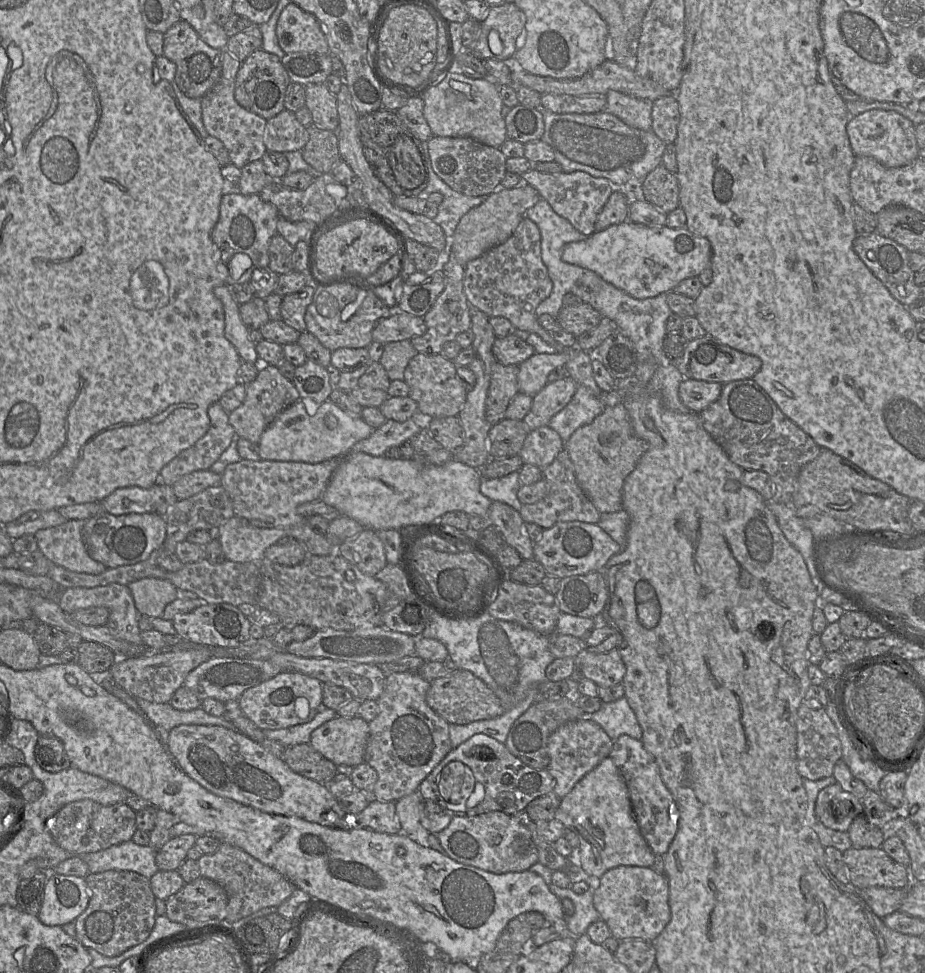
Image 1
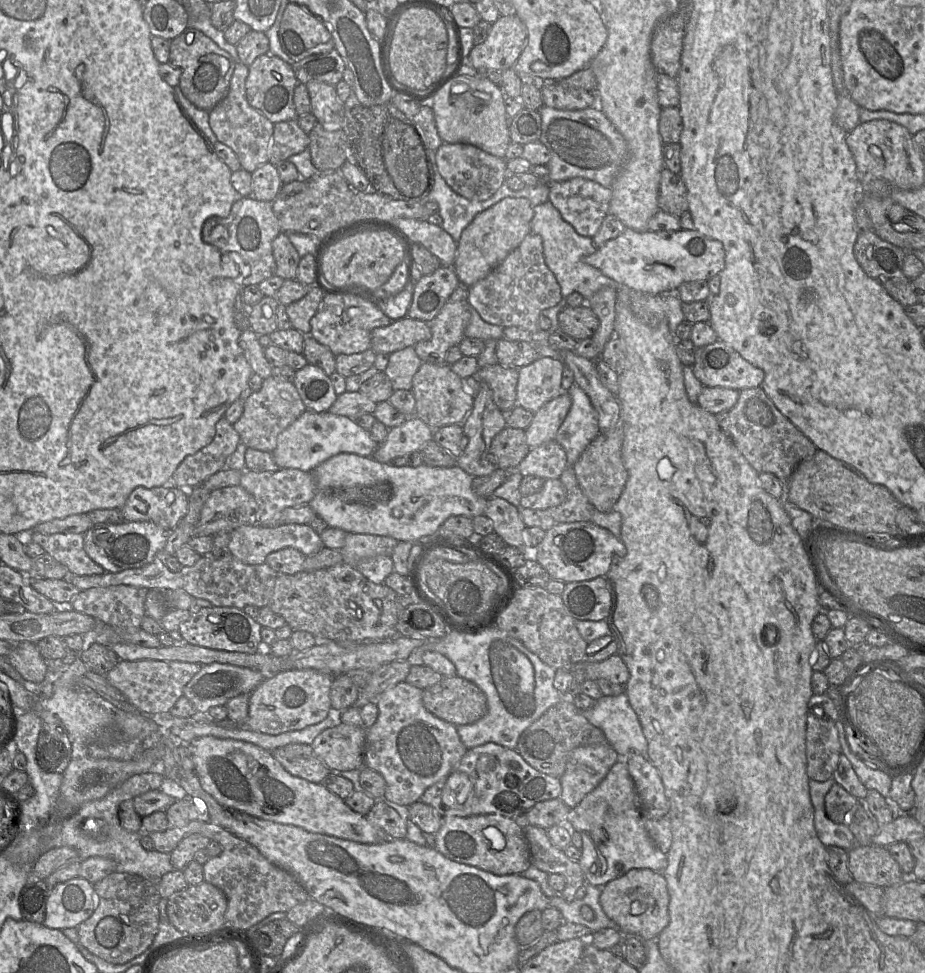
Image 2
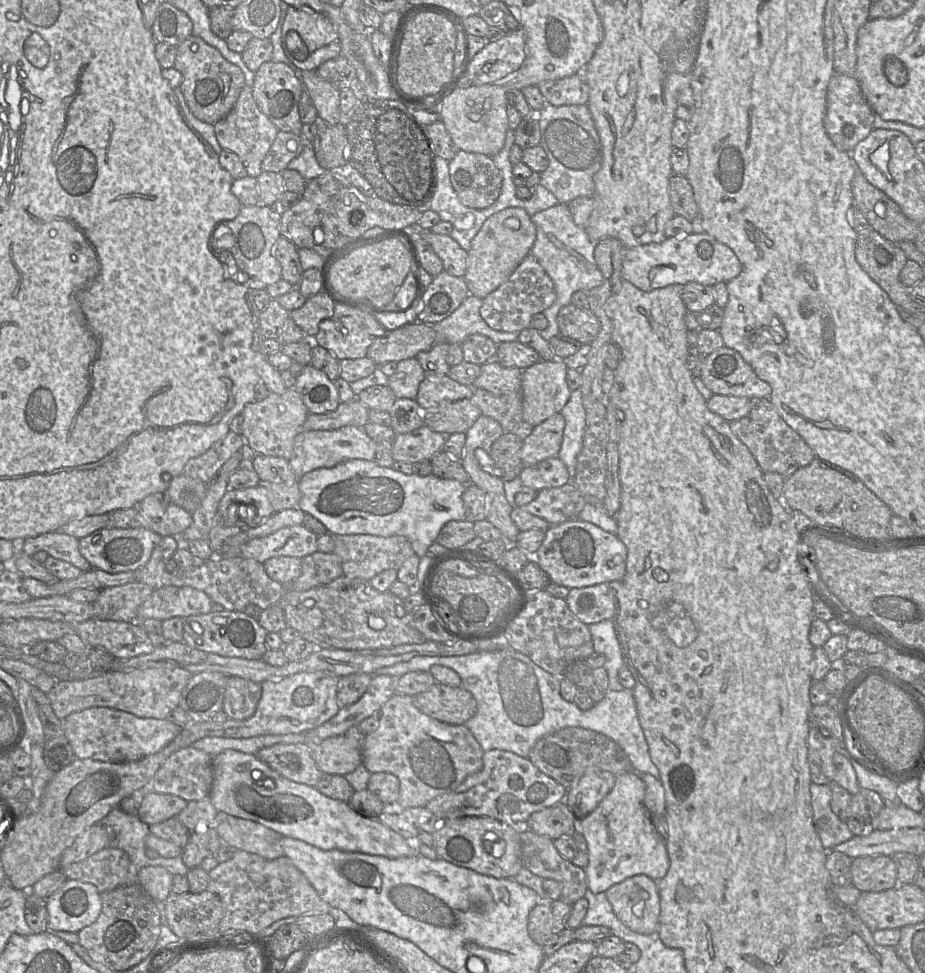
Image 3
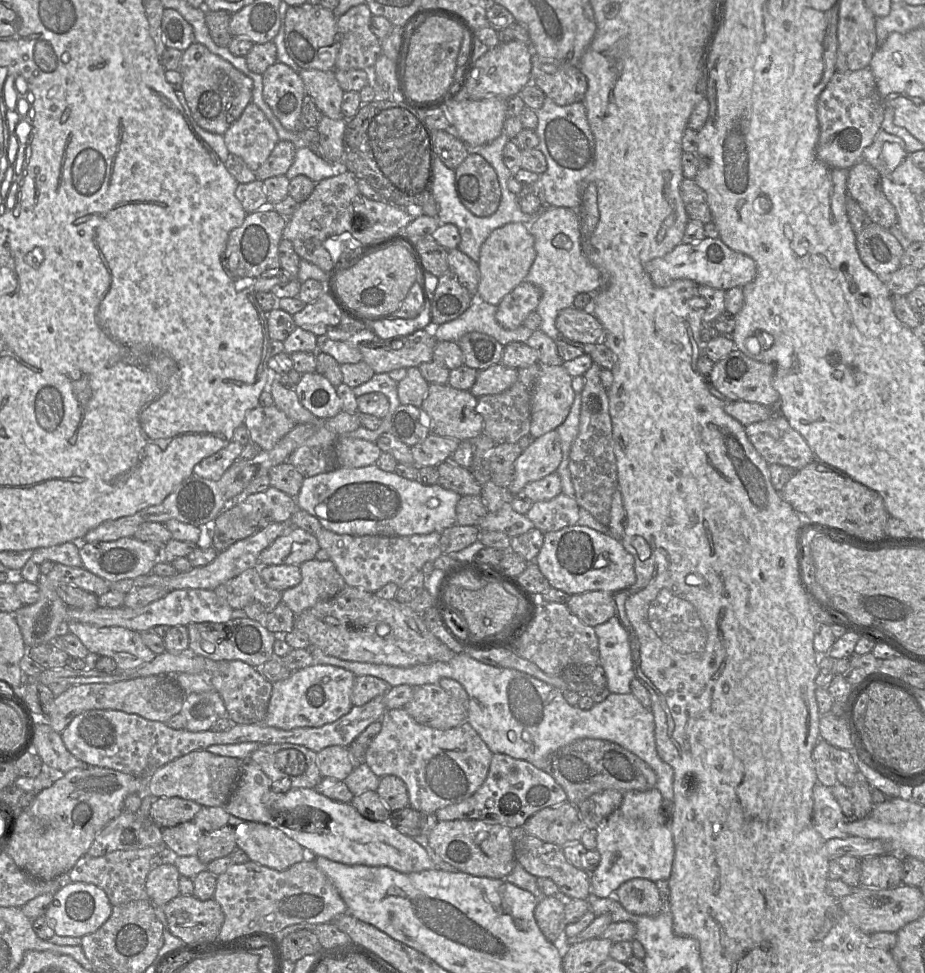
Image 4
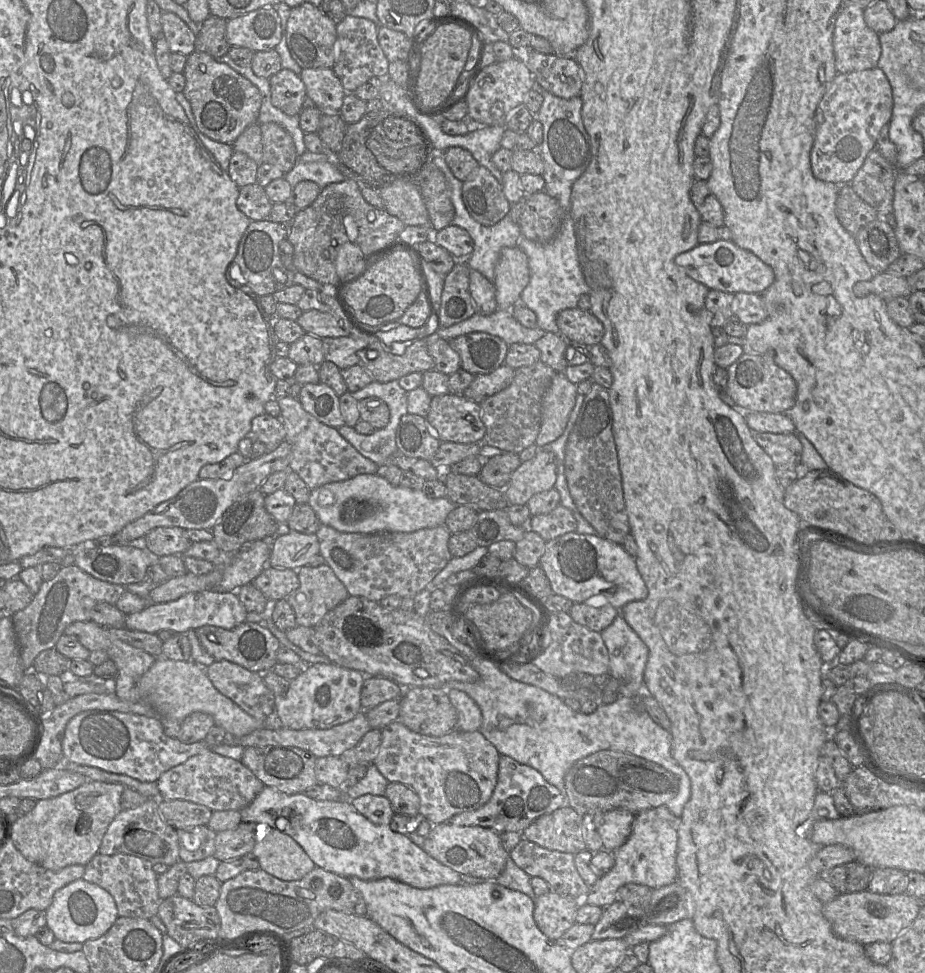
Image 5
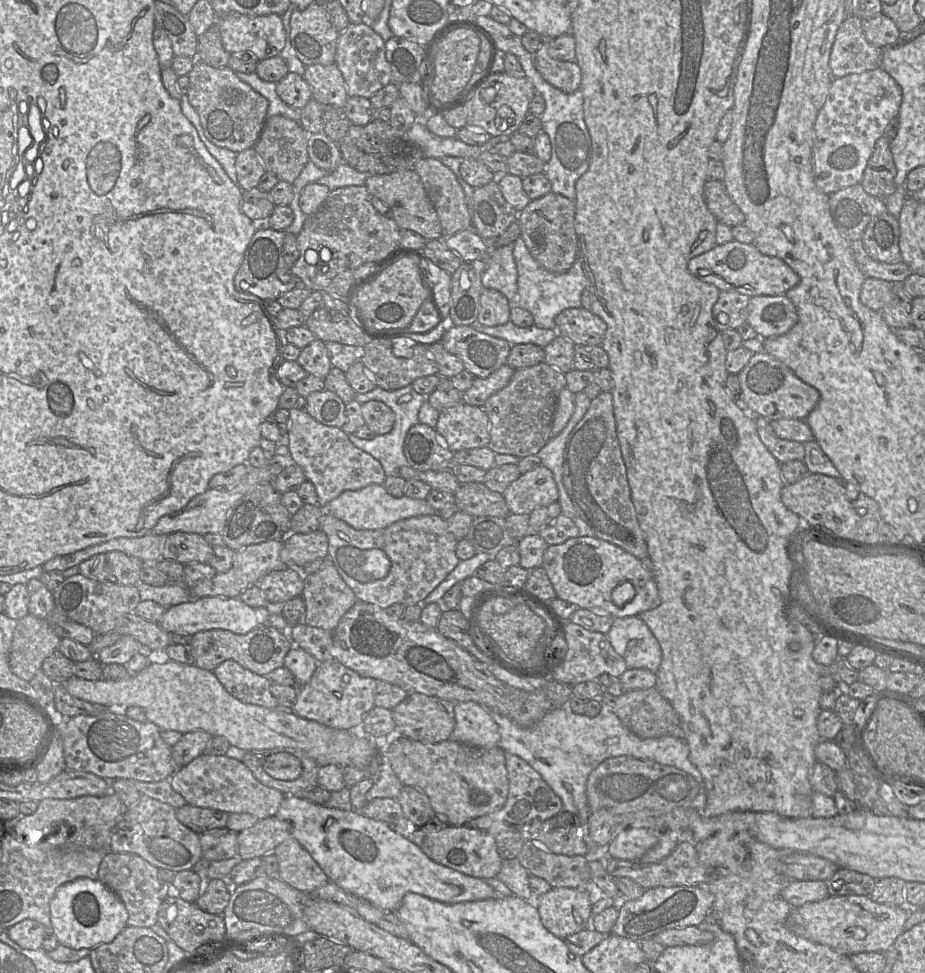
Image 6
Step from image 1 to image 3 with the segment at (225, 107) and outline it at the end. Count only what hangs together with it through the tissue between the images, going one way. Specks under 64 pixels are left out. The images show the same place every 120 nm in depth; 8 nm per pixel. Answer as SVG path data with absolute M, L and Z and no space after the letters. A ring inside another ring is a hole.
M244 85L235 106L225 118L214 124L214 131L221 148L234 152L241 159L248 176L257 178L262 173L262 161L279 130L259 109L252 87Z

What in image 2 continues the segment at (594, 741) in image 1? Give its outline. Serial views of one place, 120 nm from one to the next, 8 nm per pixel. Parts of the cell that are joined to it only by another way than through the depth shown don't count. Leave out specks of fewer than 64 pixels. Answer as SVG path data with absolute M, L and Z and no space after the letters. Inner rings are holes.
M609 744L579 746L567 759L565 772L560 777L560 799L570 808L595 789L605 778L619 755Z

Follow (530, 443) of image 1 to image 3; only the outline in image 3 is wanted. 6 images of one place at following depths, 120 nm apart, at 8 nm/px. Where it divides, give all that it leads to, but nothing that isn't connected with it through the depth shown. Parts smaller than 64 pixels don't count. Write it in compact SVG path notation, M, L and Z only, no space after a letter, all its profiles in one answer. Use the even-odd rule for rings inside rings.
M559 457L525 467L519 476L522 485L537 492L542 489L560 487L569 481L569 473Z

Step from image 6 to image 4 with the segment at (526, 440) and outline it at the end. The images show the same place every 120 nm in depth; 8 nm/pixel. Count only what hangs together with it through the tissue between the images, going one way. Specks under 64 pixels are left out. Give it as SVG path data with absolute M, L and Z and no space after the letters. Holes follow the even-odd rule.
M533 364L518 370L515 383L500 394L484 395L478 398L475 410L483 418L483 434L495 444L517 443L530 433L531 397L535 381L540 373L541 365Z

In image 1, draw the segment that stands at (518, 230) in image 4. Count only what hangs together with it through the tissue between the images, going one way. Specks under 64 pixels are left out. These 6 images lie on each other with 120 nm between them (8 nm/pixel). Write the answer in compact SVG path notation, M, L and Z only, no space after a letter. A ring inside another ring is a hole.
M527 183L512 189L498 189L489 194L482 204L472 208L459 221L452 244L452 253L463 267L489 249L504 243L514 233L526 211L541 199L538 191Z

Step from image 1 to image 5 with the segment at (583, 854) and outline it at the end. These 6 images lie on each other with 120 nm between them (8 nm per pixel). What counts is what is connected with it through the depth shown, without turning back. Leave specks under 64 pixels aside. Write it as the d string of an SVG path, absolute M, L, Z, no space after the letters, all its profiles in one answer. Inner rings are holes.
M659 806L635 814L632 831L627 841L613 852L614 865L604 874L600 874L597 881L590 887L582 902L605 908L617 899L617 890L626 883L646 885L652 890L669 885L677 881L676 850L680 818L674 816L667 806Z

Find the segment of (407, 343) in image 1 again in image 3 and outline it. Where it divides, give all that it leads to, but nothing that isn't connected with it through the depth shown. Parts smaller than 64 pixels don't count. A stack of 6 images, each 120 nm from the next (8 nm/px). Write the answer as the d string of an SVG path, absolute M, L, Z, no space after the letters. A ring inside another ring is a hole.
M417 357L401 360L397 363L396 371L389 377L388 386L397 398L416 400L420 383L425 378Z

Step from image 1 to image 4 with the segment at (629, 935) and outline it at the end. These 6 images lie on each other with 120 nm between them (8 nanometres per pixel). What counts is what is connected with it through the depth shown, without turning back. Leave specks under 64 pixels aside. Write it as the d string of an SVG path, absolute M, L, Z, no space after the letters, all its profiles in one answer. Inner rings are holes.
M633 878L622 883L615 891L614 898L629 913L654 916L668 909L668 890L644 878Z

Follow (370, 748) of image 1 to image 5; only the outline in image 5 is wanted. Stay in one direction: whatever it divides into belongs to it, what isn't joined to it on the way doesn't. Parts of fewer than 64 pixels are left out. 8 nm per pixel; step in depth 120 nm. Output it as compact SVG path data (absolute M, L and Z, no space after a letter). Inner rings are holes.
M396 720L381 730L381 744L373 761L388 782L410 787L419 797L419 815L435 824L474 811L491 798L498 777L500 754L479 731L458 729L440 736L418 734Z

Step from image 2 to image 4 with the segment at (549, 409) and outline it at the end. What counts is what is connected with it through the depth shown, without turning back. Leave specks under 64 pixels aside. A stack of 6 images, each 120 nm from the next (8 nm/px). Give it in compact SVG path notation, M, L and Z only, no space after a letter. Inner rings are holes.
M556 430L535 438L516 459L515 475L508 491L514 496L522 494L526 484L556 472L561 460L561 442Z

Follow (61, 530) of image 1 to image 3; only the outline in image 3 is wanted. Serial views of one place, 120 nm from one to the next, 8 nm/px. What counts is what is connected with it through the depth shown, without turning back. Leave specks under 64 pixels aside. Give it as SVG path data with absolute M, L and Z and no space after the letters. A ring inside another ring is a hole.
M62 532L44 533L26 538L17 544L19 550L29 557L38 551L44 551L51 557L68 562L83 572L92 569L91 564L80 553L79 539Z

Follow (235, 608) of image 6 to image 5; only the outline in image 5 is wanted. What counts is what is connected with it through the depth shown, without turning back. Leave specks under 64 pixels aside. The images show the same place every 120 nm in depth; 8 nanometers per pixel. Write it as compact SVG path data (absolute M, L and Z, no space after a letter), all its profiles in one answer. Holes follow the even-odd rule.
M205 590L187 593L170 602L149 603L142 611L126 615L125 628L154 634L161 630L186 633L188 630L206 625L231 629L244 623L246 615L247 610L239 600L236 592Z

